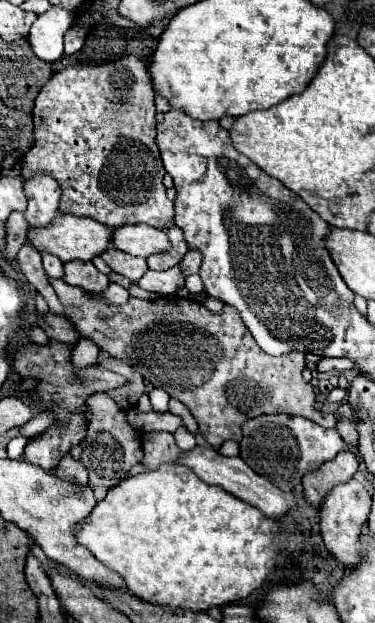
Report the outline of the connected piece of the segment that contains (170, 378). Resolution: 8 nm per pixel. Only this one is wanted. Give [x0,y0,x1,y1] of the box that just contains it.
[50,280,334,450]

